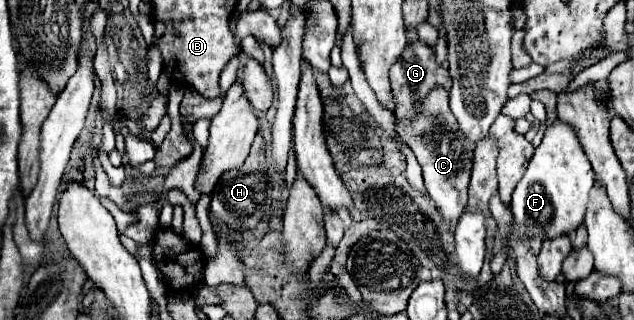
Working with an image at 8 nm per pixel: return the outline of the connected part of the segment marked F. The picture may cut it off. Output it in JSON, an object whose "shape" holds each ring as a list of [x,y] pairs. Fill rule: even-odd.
{"shape":[[[555,118],[551,124],[547,124],[543,140],[535,148],[535,154],[523,178],[513,192],[513,216],[529,230],[529,236],[533,240],[549,240],[563,234],[573,234],[585,220],[593,180],[593,170],[585,158],[585,152],[581,150],[577,130]]]}

